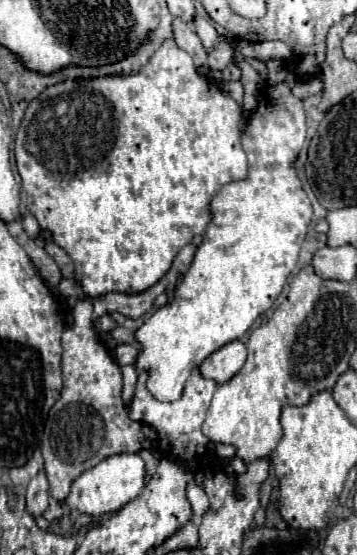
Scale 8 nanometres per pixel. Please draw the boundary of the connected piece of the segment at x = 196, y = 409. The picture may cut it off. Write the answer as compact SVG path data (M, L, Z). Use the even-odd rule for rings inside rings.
M195 369L191 373L191 377L187 379L187 383L185 383L181 399L173 401L173 403L161 403L147 389L147 375L149 375L147 371L139 373L133 399L129 403L125 403L125 411L127 411L127 415L133 421L149 425L149 427L153 427L157 431L157 439L159 439L157 441L157 449L159 449L161 457L177 461L177 463L185 465L185 469L189 469L189 471L197 471L201 467L209 467L209 463L203 461L203 457L207 453L211 453L213 457L217 457L221 463L227 463L229 459L233 459L237 455L237 447L225 445L225 443L213 443L211 439L207 439L201 433L201 425L205 421L205 411L207 411L207 407L211 403L213 393L219 387L217 383L213 383L213 379L205 379L201 375L201 371Z

